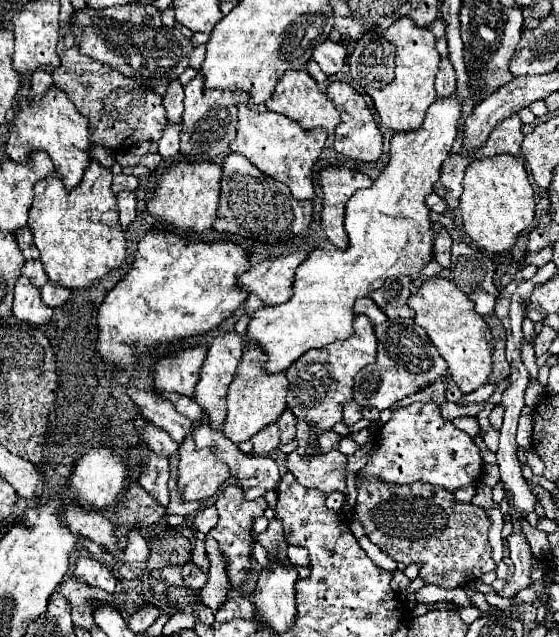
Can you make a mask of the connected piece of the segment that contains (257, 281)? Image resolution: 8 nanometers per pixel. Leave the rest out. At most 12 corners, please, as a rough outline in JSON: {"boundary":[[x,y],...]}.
{"boundary":[[305,251],[269,259],[245,271],[237,285],[265,307],[291,297]]}

